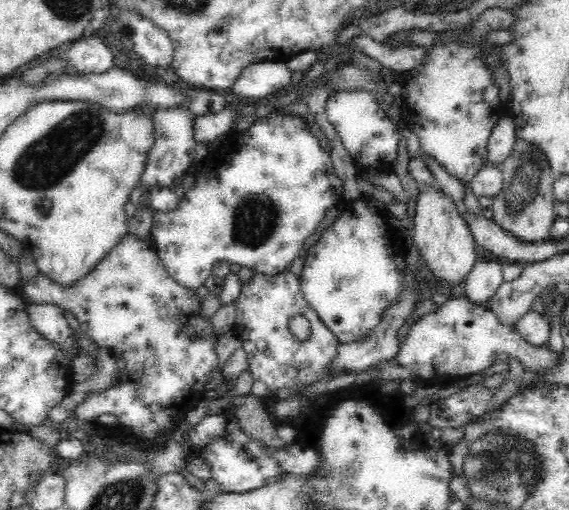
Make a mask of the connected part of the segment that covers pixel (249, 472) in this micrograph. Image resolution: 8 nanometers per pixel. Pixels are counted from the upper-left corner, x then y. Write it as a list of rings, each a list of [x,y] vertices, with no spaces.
[[[223,413],[223,415],[215,415],[215,417],[207,417],[205,416],[203,420],[197,423],[197,427],[189,433],[189,437],[191,437],[191,441],[193,441],[193,447],[195,447],[195,456],[192,456],[191,459],[195,459],[195,457],[201,457],[201,459],[205,459],[209,465],[211,465],[211,477],[221,485],[221,489],[223,489],[223,493],[231,493],[231,494],[243,494],[247,493],[248,491],[253,491],[259,489],[261,486],[265,486],[267,482],[270,481],[271,478],[279,478],[286,472],[283,468],[279,468],[279,461],[273,461],[271,457],[269,457],[269,451],[265,449],[265,445],[263,443],[257,441],[251,441],[245,433],[241,433],[239,431],[239,423],[237,423],[237,418],[233,413]]]

